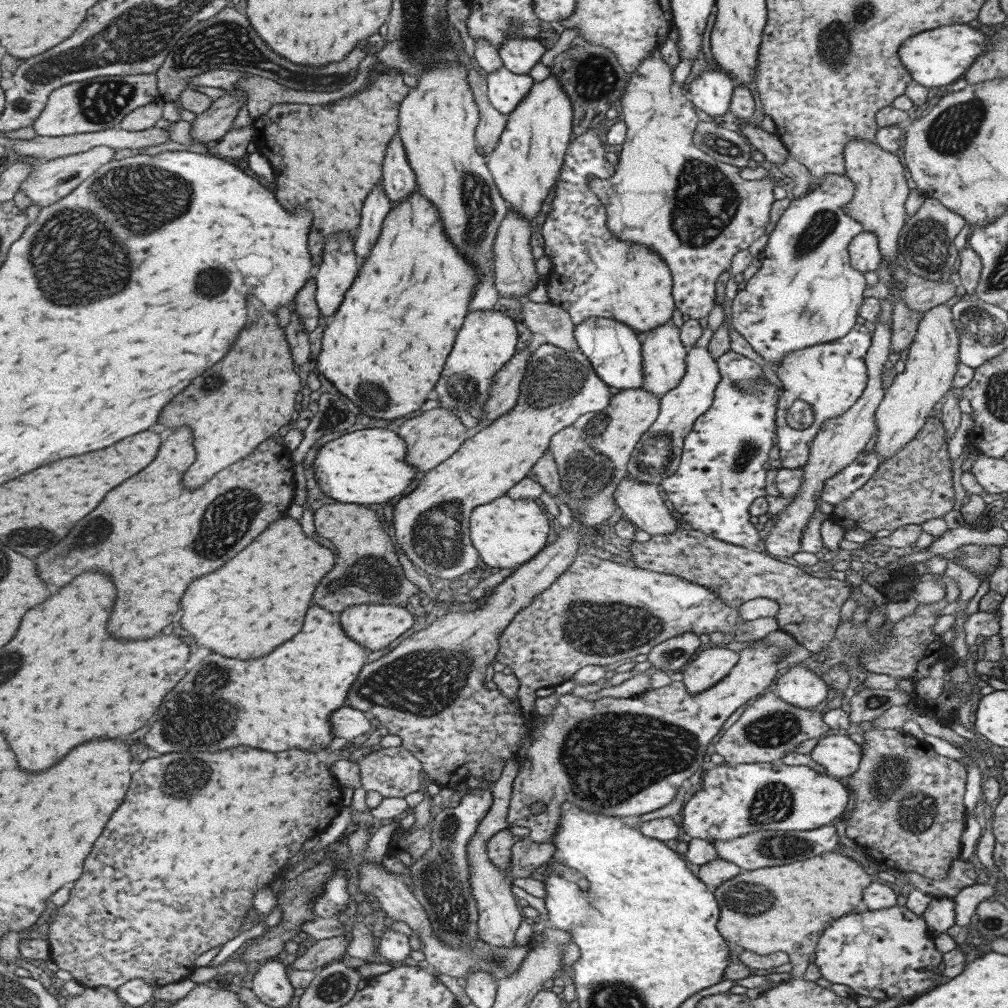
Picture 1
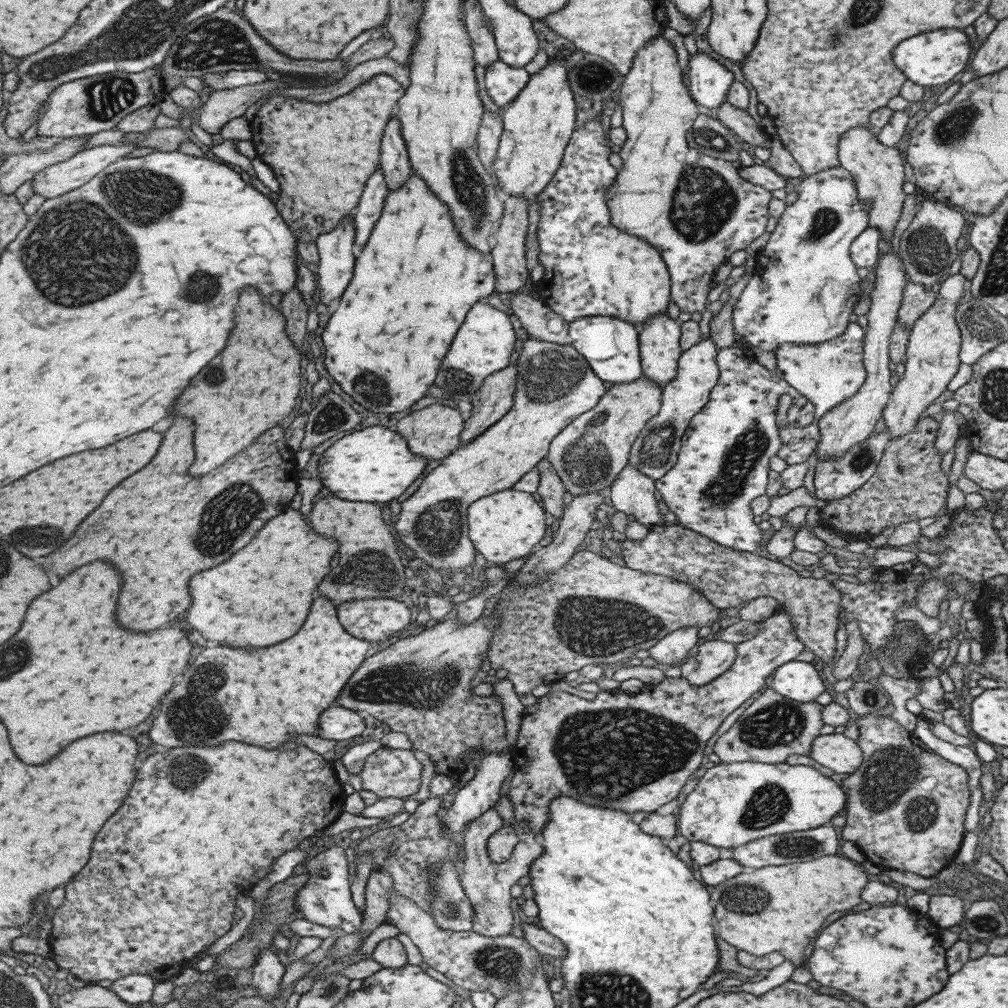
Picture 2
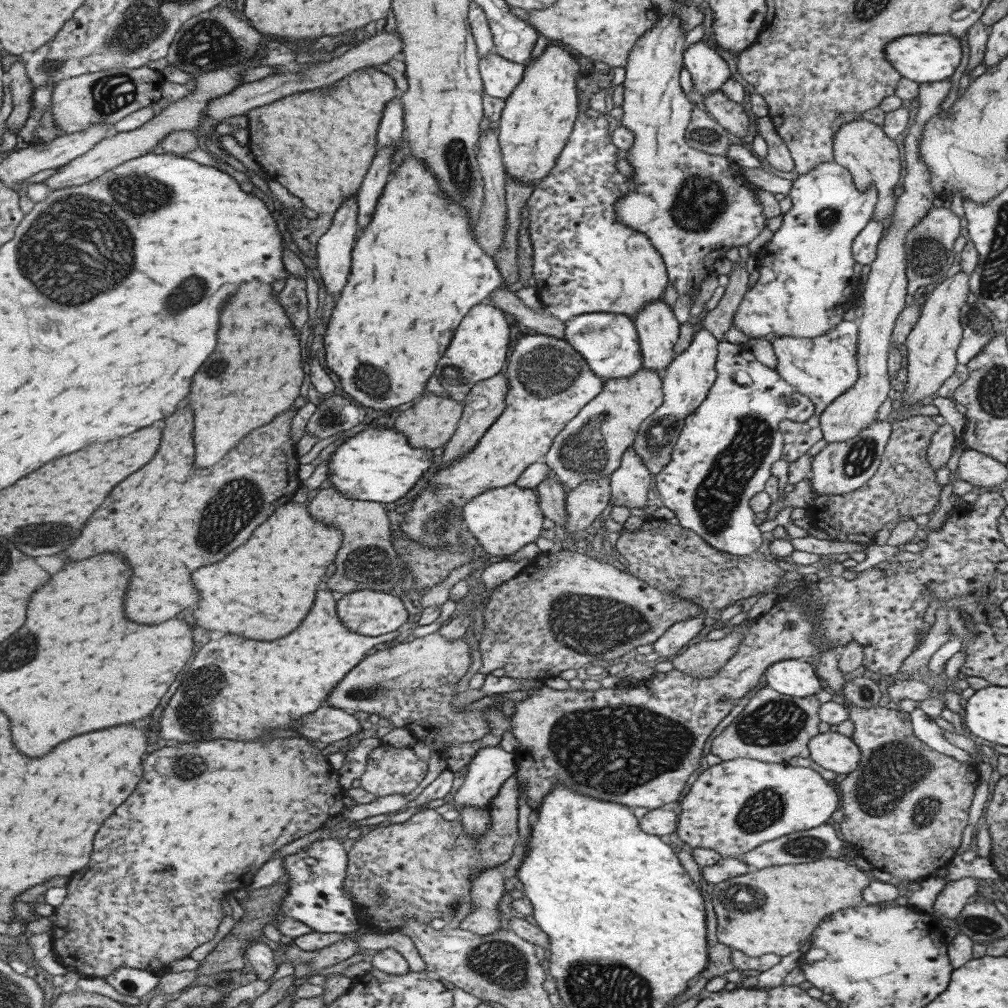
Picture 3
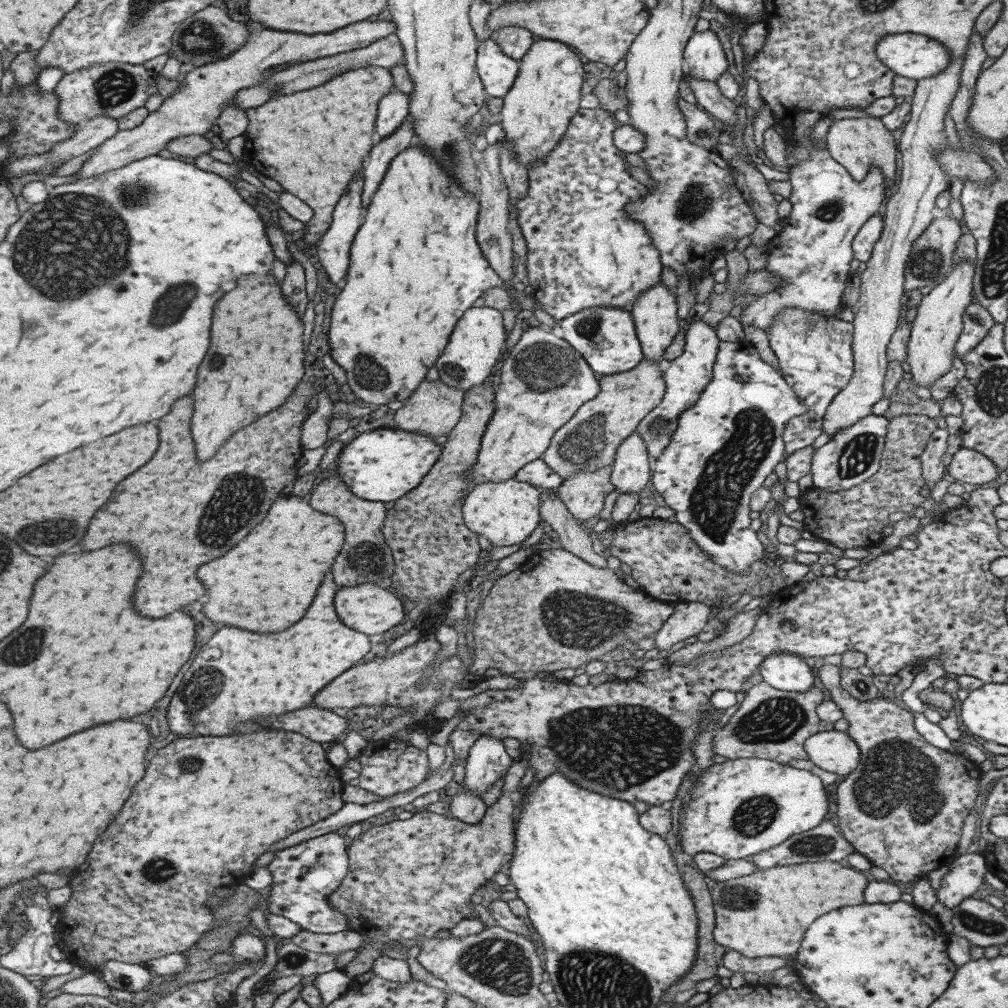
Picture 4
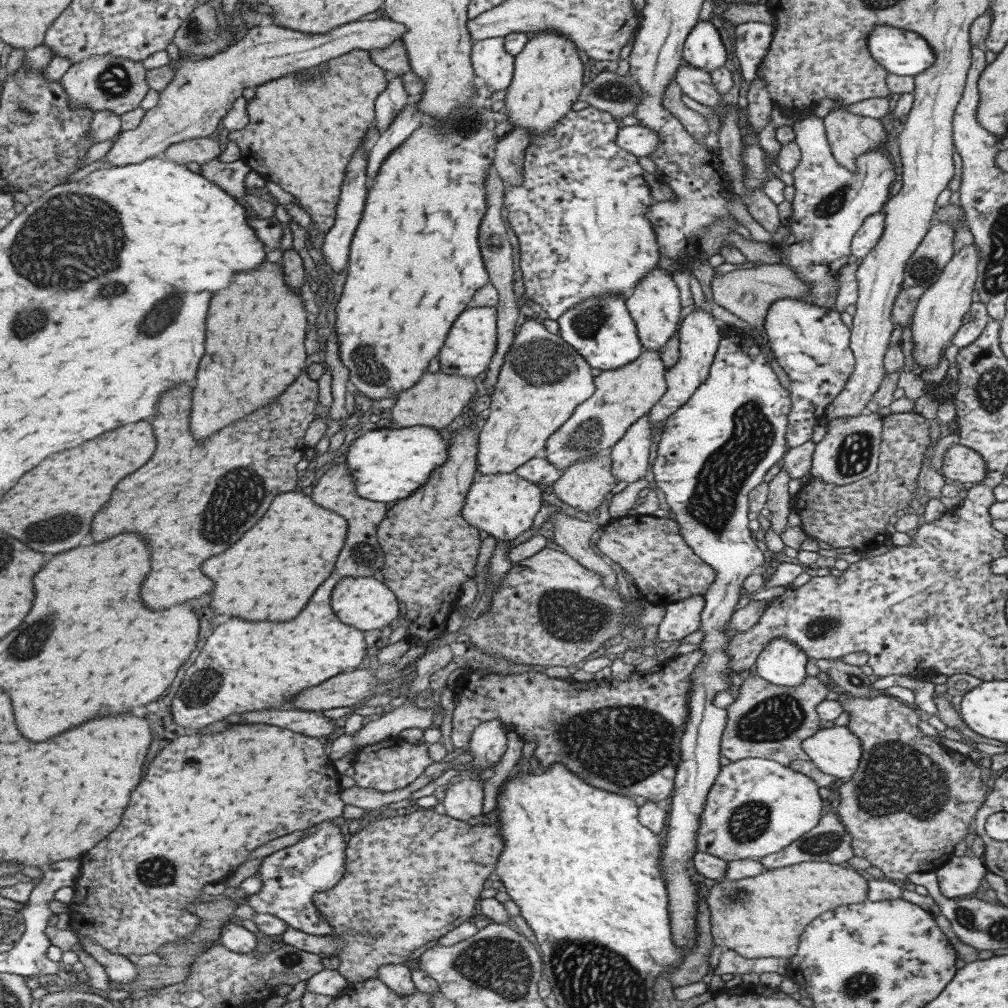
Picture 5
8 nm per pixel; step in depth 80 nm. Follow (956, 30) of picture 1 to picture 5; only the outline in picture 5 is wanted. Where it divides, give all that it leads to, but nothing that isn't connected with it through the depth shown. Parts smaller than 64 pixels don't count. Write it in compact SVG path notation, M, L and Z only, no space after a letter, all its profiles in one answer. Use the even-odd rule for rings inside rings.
M877 26L866 36L871 58L888 73L915 76L928 69L934 61L931 47L910 30L895 30L891 26Z

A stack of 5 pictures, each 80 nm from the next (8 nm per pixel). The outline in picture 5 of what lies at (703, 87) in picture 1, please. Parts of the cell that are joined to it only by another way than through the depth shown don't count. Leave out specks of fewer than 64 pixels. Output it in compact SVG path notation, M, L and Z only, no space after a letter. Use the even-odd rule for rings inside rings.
M697 21L687 34L682 46L682 60L694 66L711 72L711 69L723 67L725 48L713 24L707 21Z

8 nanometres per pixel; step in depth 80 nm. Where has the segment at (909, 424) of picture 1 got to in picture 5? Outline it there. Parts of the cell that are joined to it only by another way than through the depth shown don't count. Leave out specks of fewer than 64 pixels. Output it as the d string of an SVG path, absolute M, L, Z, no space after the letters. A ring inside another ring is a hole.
M970 245L960 248L944 264L937 280L924 289L913 310L911 339L914 345L913 361L923 371L937 368L940 362L941 348L947 346L955 336L959 326L968 314L974 300L974 286L977 278L978 246Z

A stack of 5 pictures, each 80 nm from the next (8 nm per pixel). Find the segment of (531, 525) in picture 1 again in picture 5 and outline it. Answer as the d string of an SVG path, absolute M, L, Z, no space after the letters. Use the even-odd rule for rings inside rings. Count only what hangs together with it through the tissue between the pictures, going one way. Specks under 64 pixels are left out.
M514 472L477 474L467 489L462 517L468 525L483 530L496 541L510 541L531 526L533 516L542 504L538 485L517 476Z

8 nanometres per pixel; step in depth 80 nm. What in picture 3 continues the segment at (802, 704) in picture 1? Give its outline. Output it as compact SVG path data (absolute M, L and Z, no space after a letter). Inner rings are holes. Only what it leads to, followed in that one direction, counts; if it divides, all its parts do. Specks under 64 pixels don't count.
M804 660L774 662L764 670L764 675L766 685L779 694L801 698L820 691L818 676Z

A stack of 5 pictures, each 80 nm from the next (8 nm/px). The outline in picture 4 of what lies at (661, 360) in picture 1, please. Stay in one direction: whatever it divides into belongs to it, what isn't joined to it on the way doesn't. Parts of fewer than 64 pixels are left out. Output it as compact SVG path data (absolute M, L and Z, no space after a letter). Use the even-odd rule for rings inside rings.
M661 281L652 284L643 294L639 294L633 306L628 308L633 320L637 340L642 350L643 359L657 362L664 366L663 351L671 344L672 338L678 334L682 324L677 320L675 294L667 289Z

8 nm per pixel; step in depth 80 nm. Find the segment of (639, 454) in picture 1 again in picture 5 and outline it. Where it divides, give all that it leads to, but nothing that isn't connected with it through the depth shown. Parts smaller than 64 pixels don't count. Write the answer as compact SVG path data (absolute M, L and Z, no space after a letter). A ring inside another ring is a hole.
M701 308L693 310L689 315L682 318L677 328L676 337L677 341L679 341L677 363L664 372L666 391L648 412L648 417L652 422L652 424L649 424L651 426L651 431L649 431L651 432L651 443L657 442L657 440L658 442L660 441L661 434L663 434L663 426L666 425L666 418L671 413L674 413L679 406L685 404L685 401L694 393L698 384L707 380L709 368L717 351L718 343L722 338L715 318L709 315L709 312L701 310ZM658 427L661 427L659 432L657 431Z

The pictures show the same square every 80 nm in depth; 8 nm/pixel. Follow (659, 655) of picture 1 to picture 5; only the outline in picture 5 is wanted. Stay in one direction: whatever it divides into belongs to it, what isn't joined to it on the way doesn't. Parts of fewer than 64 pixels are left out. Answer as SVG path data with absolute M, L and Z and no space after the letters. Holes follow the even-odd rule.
M695 595L685 597L664 607L665 614L657 625L656 637L662 646L682 639L697 630L700 625L700 612L704 605L704 597Z

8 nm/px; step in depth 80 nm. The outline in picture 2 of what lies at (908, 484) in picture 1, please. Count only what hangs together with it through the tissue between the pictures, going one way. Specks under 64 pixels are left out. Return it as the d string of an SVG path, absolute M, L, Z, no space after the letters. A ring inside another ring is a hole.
M921 416L913 430L901 438L893 438L885 447L875 472L857 490L843 498L825 501L813 522L828 526L846 536L856 537L863 546L869 537L879 534L883 528L894 528L902 522L917 521L935 516L945 506L947 476L943 475L939 463L941 454L933 447L939 430L937 417Z

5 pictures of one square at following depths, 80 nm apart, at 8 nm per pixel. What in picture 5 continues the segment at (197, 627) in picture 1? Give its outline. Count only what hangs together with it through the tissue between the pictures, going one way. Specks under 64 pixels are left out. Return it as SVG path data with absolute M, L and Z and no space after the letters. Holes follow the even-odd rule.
M301 492L279 493L279 498L271 502L271 510L267 510L267 518L255 526L255 530L247 530L227 554L219 554L203 566L203 570L217 580L217 590L213 598L213 608L219 614L239 616L245 620L277 620L285 622L291 620L311 598L313 590L331 574L335 558L339 554L343 543L347 524L343 518L333 514L331 510L323 510L311 502L309 496Z

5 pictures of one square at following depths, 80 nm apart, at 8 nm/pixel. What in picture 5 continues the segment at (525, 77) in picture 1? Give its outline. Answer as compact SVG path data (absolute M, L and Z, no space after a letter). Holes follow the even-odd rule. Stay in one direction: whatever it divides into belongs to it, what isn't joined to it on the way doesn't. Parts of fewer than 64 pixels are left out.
M503 37L485 38L471 45L470 61L474 76L489 86L491 92L505 90L512 77L514 56L507 54L503 41Z

